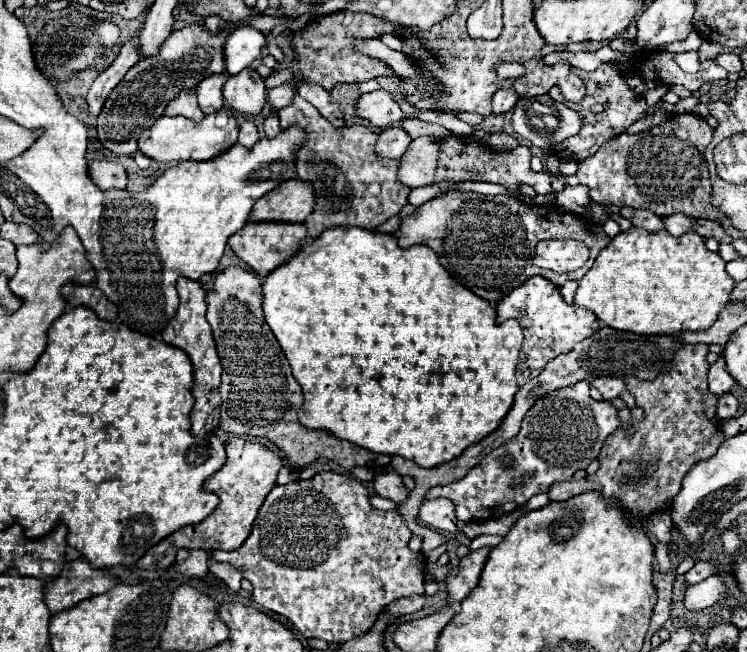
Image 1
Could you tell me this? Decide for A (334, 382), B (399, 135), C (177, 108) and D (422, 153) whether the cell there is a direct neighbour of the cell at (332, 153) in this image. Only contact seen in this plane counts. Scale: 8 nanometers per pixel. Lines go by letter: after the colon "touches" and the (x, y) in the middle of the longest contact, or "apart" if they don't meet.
A: touches (342, 226)
B: touches (376, 154)
C: apart
D: touches (397, 176)

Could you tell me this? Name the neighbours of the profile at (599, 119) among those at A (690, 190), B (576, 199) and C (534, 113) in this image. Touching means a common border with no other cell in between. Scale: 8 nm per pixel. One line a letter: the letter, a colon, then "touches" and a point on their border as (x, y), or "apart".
A: touches (601, 145)
B: apart
C: touches (573, 135)

